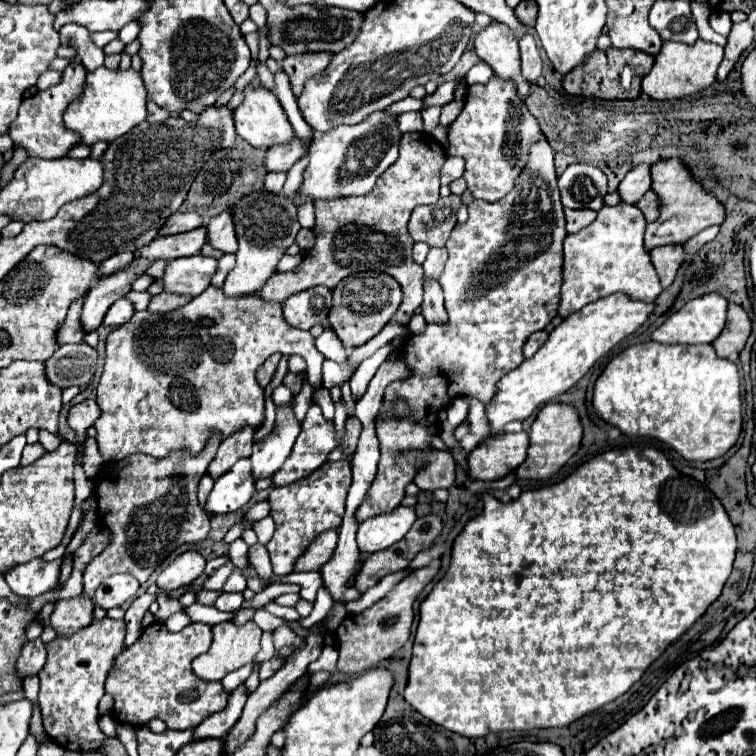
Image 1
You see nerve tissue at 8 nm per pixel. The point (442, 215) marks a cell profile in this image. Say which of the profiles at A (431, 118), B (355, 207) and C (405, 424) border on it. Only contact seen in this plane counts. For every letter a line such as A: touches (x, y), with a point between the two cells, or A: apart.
A: apart
B: touches (410, 217)
C: touches (450, 234)

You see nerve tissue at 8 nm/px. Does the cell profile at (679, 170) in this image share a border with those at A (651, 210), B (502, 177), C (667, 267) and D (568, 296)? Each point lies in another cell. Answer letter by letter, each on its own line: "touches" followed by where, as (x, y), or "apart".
A: touches (659, 208)
B: apart
C: touches (665, 244)
D: touches (644, 237)

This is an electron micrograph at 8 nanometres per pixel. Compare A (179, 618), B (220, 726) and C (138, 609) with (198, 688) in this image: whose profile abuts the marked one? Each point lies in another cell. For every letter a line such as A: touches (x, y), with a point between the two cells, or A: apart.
A: touches (176, 631)
B: touches (213, 714)
C: touches (136, 639)

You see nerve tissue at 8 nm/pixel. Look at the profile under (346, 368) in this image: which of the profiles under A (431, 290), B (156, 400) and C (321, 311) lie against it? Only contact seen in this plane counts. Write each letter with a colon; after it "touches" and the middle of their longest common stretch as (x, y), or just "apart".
A: apart
B: touches (322, 372)
C: apart

